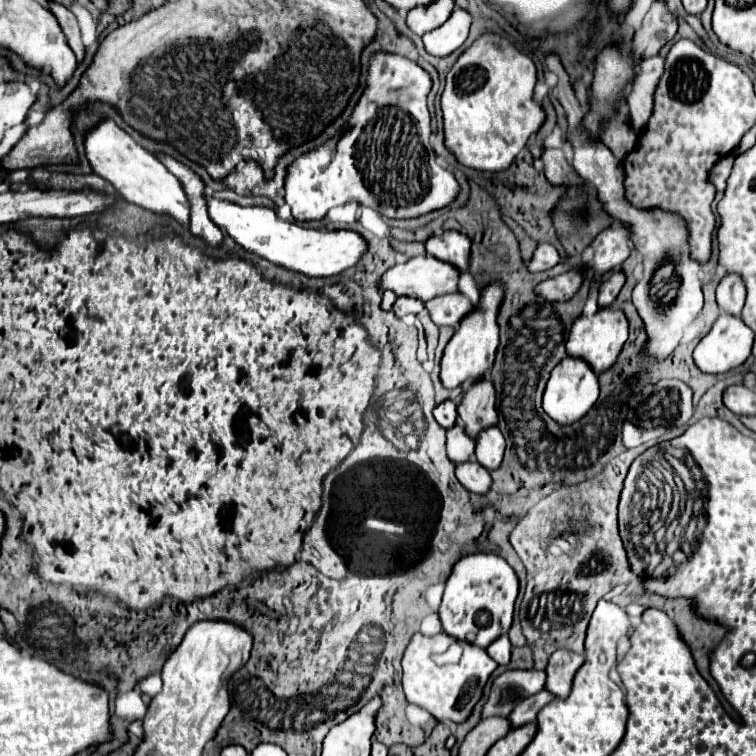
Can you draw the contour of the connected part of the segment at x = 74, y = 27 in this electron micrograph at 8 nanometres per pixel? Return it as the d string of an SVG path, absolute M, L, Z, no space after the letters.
M50 3L50 11L56 15L66 39L68 39L68 45L70 49L74 51L78 63L84 61L84 55L86 55L86 47L82 43L82 33L80 33L80 27L78 27L78 19L74 17L74 13L70 9L66 9L64 5L58 5L58 3Z

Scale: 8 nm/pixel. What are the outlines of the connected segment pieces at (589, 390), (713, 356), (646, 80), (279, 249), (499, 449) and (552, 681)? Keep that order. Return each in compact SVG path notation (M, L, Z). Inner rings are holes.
M562 359L554 369L552 375L546 383L546 391L544 391L544 399L542 399L542 409L560 425L572 425L576 421L580 421L590 407L596 403L598 399L598 377L594 375L594 371L590 369L590 365L582 359Z
M722 313L710 333L694 349L694 363L702 373L718 375L740 367L752 349L754 333L742 319Z
M650 57L638 65L638 75L628 93L628 107L630 107L630 127L640 137L646 129L648 117L652 113L652 95L658 85L658 79L664 71L662 57Z
M206 195L206 201L208 201L210 219L246 251L256 253L276 265L282 265L284 269L304 273L308 277L340 275L348 267L354 267L364 257L364 251L368 251L366 237L350 229L322 231L322 229L302 227L298 223L282 223L276 219L272 207L264 207L264 205L240 207L228 201L218 201L210 195Z
M490 427L482 431L476 439L476 459L488 471L500 467L504 457L504 437L498 427Z
M558 649L550 657L548 667L546 667L546 673L548 673L546 689L552 691L560 699L568 697L570 695L570 689L572 689L574 675L582 667L582 663L584 663L584 655L572 653L568 649Z

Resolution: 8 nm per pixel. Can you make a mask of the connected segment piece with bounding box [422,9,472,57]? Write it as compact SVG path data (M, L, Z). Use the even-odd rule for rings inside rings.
M454 9L454 13L450 15L450 19L444 25L440 25L434 31L428 31L422 37L426 51L434 57L446 57L452 51L456 51L458 47L462 47L462 43L468 37L470 21L472 21L470 13L466 13L462 9Z

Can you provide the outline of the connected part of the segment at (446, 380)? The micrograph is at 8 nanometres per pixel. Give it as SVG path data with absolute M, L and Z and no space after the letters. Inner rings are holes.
M492 283L488 285L476 309L460 323L460 329L454 333L454 337L448 341L442 363L440 363L440 381L444 389L456 389L466 383L478 383L480 379L486 377L486 373L492 369L492 363L496 359L496 349L498 349L498 323L496 323L496 313L502 301L502 285Z

